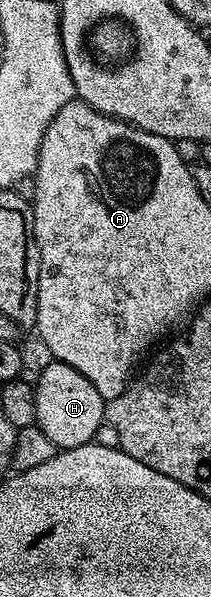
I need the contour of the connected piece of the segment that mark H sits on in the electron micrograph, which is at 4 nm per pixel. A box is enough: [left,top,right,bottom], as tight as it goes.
[34,362,105,449]

